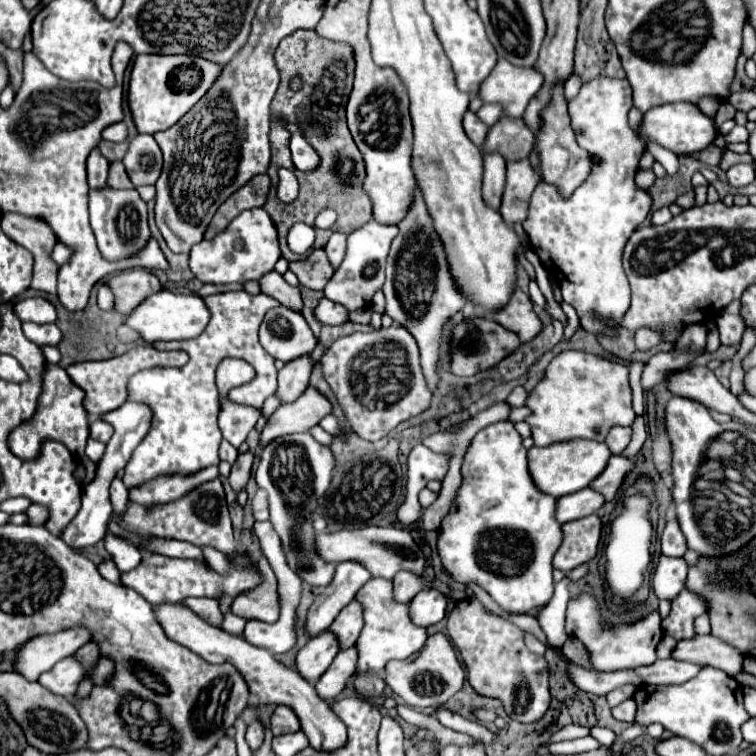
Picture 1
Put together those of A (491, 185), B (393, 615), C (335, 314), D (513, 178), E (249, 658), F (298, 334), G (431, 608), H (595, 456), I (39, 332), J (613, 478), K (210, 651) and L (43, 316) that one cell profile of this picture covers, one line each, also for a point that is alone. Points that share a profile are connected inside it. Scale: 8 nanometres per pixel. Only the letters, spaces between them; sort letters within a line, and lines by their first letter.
A
B
C
D
E K
F
G
H
I
J
L

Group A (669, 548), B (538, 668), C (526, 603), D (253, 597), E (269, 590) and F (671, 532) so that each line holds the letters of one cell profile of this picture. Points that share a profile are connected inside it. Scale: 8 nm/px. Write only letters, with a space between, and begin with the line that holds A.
A F
B
C
D E

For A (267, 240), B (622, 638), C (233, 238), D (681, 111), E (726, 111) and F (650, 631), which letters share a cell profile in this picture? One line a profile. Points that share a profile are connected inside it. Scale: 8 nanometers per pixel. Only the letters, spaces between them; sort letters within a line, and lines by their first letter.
A C
B F
D
E

